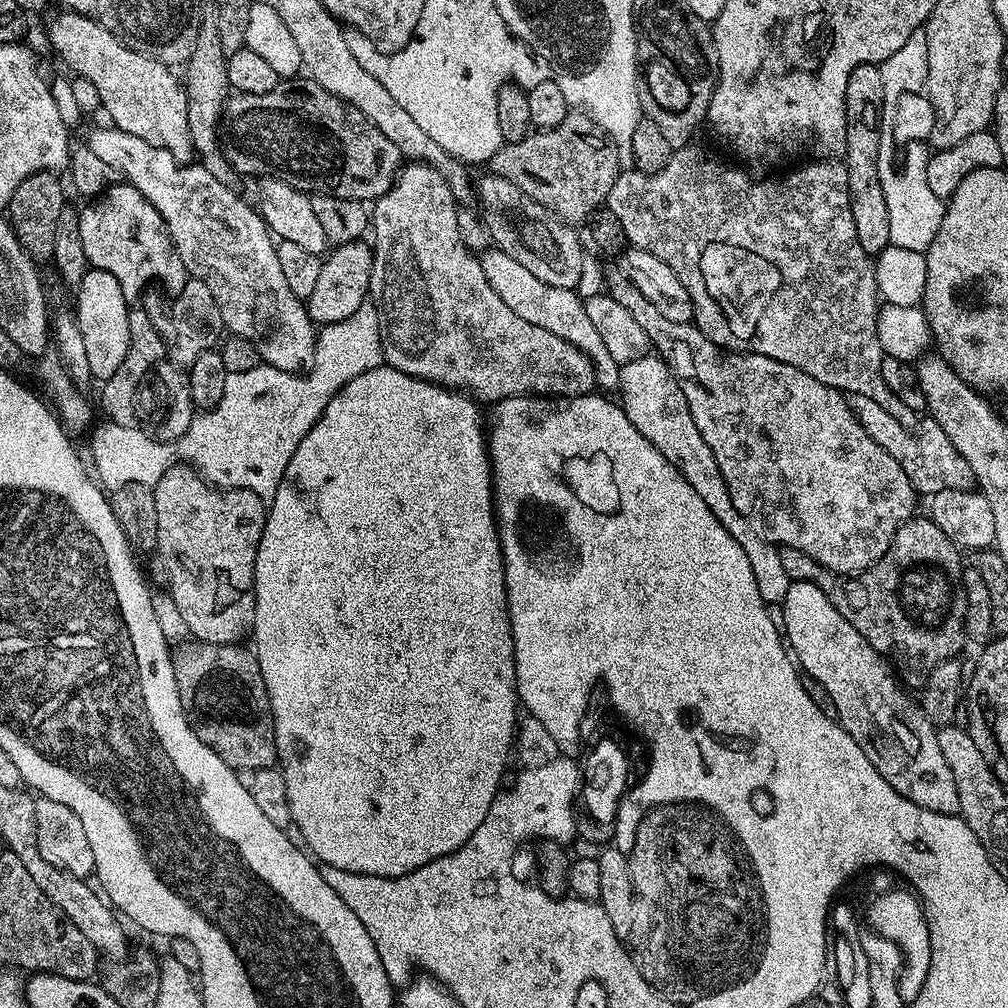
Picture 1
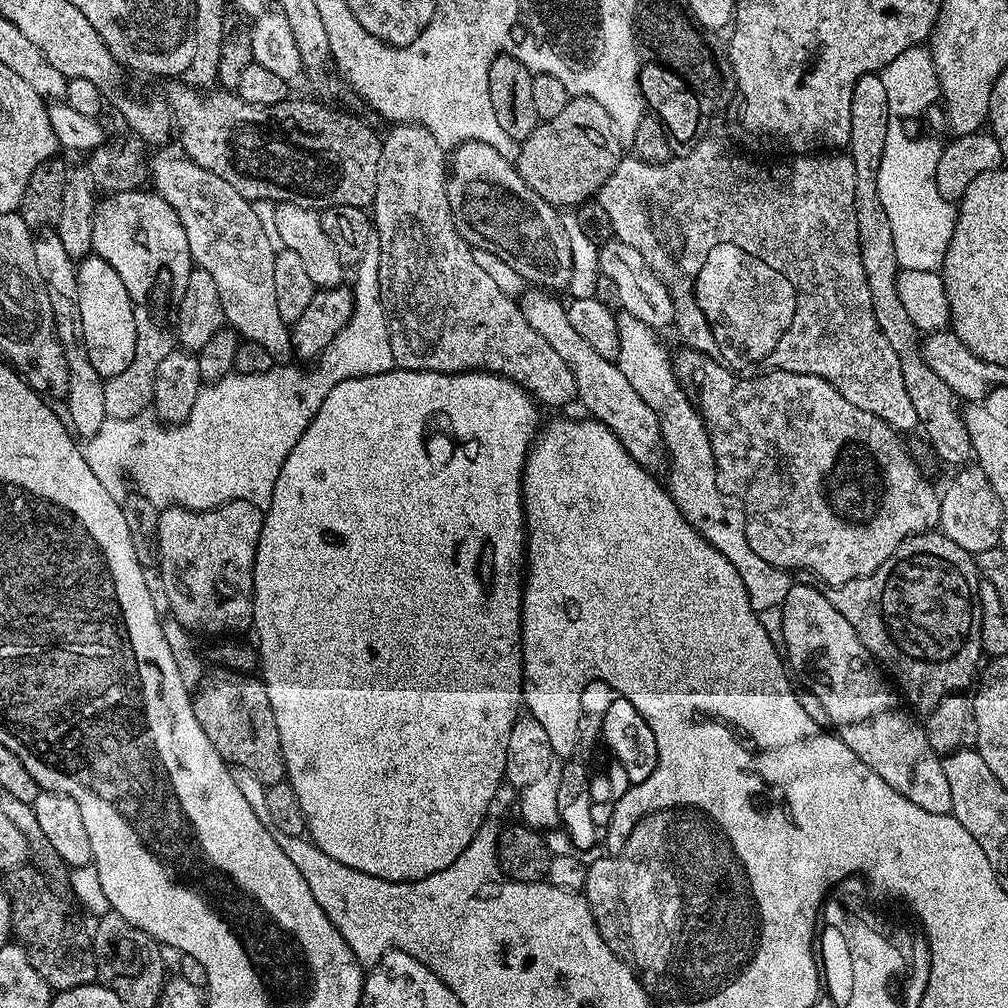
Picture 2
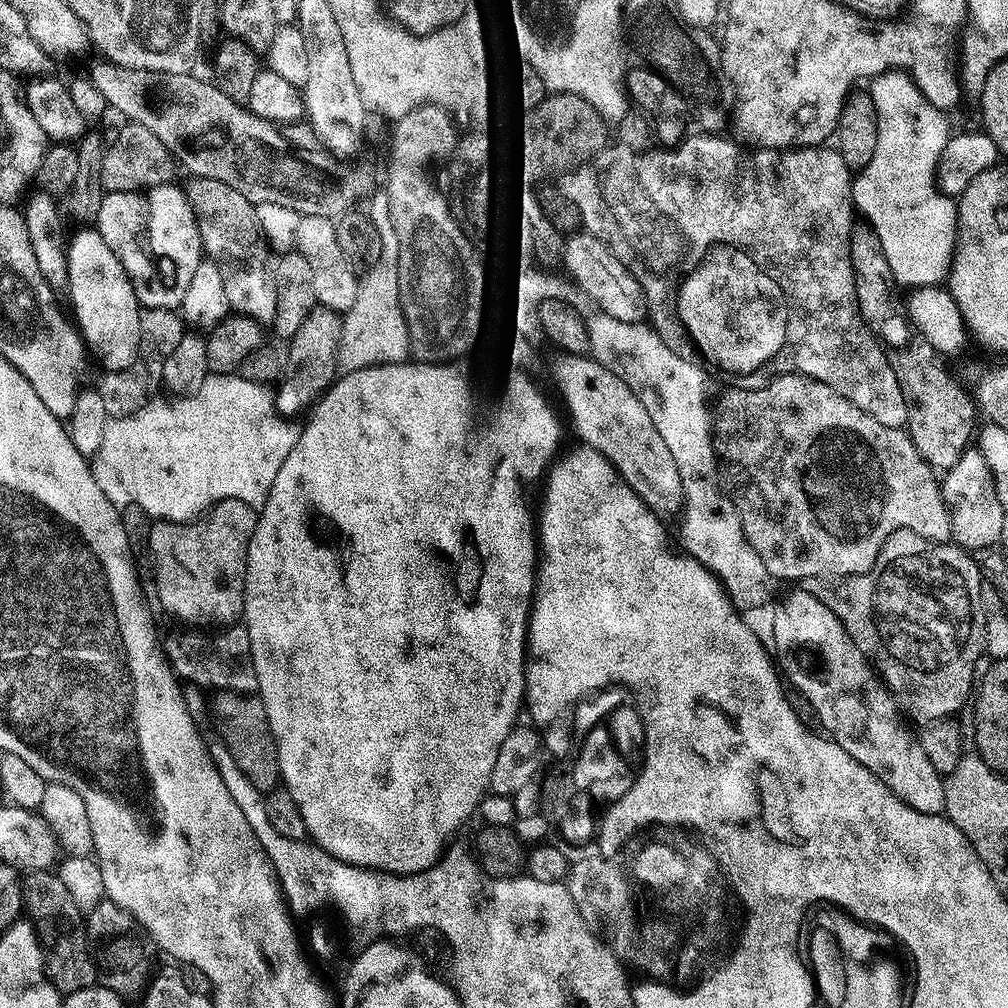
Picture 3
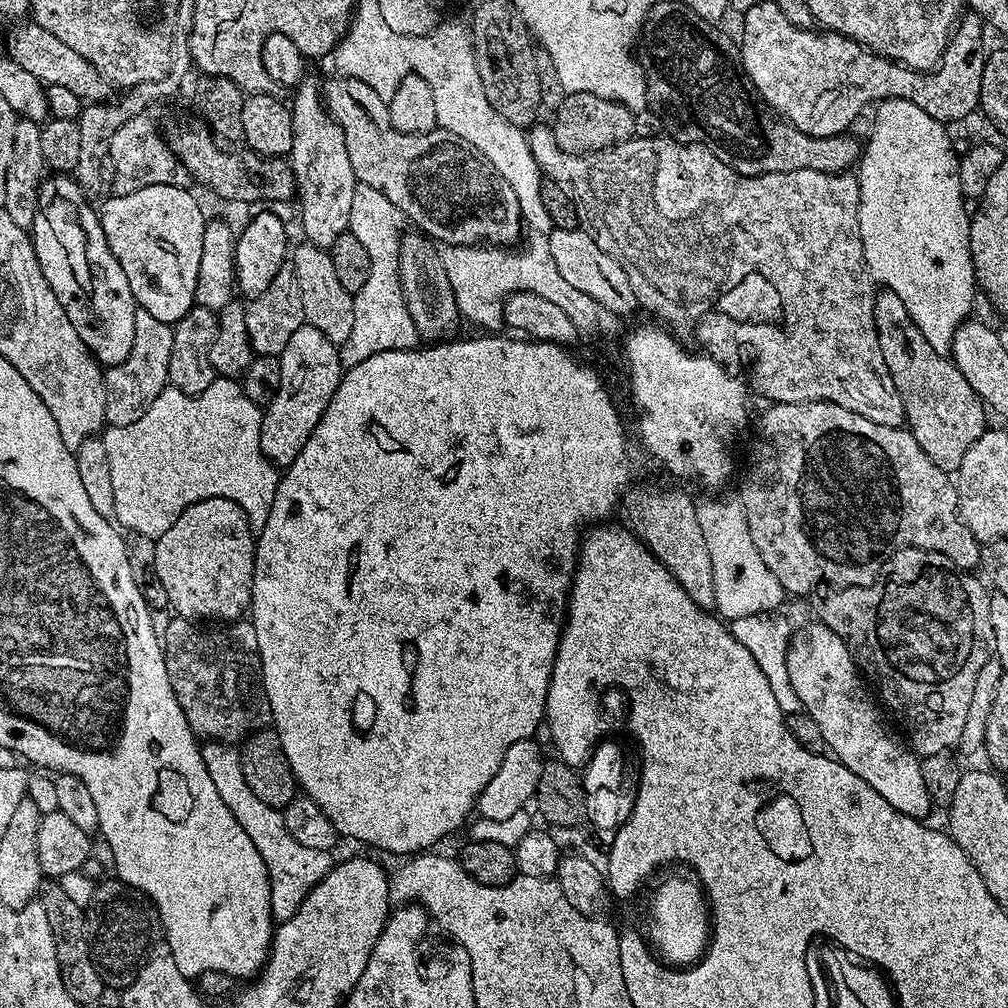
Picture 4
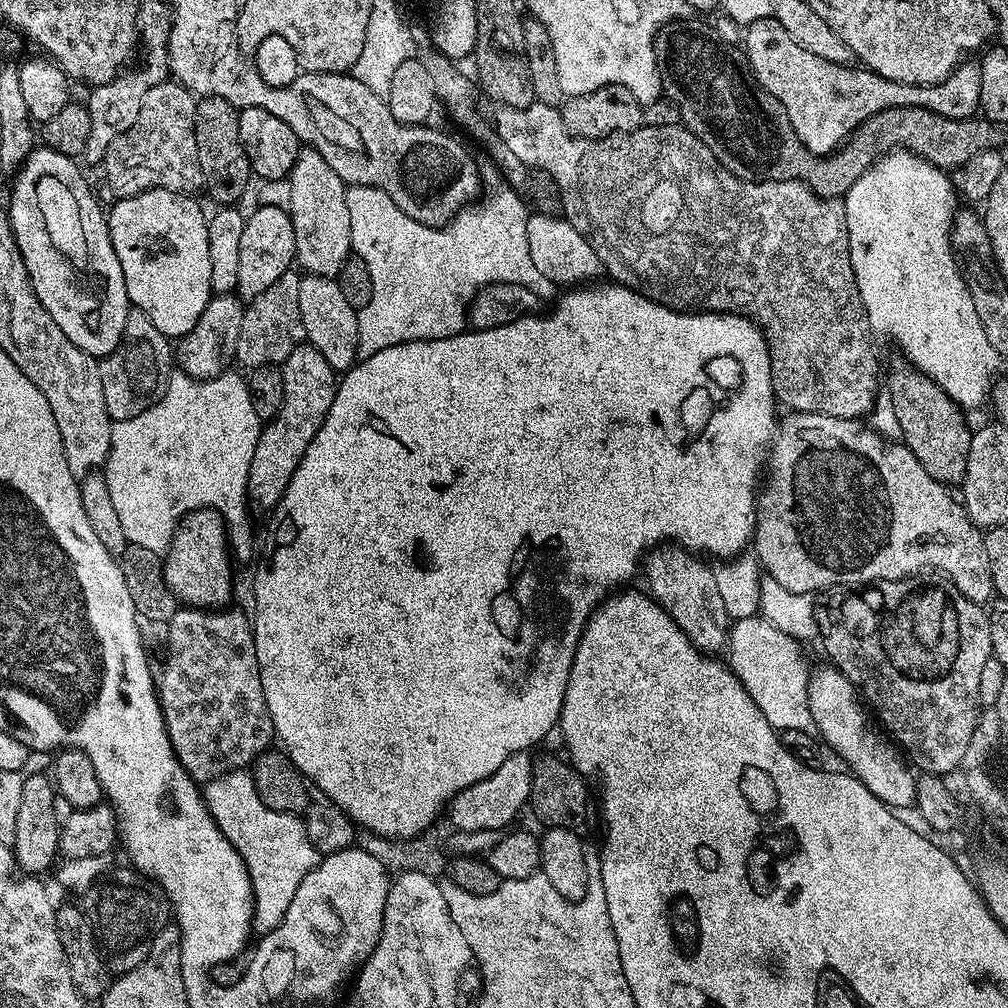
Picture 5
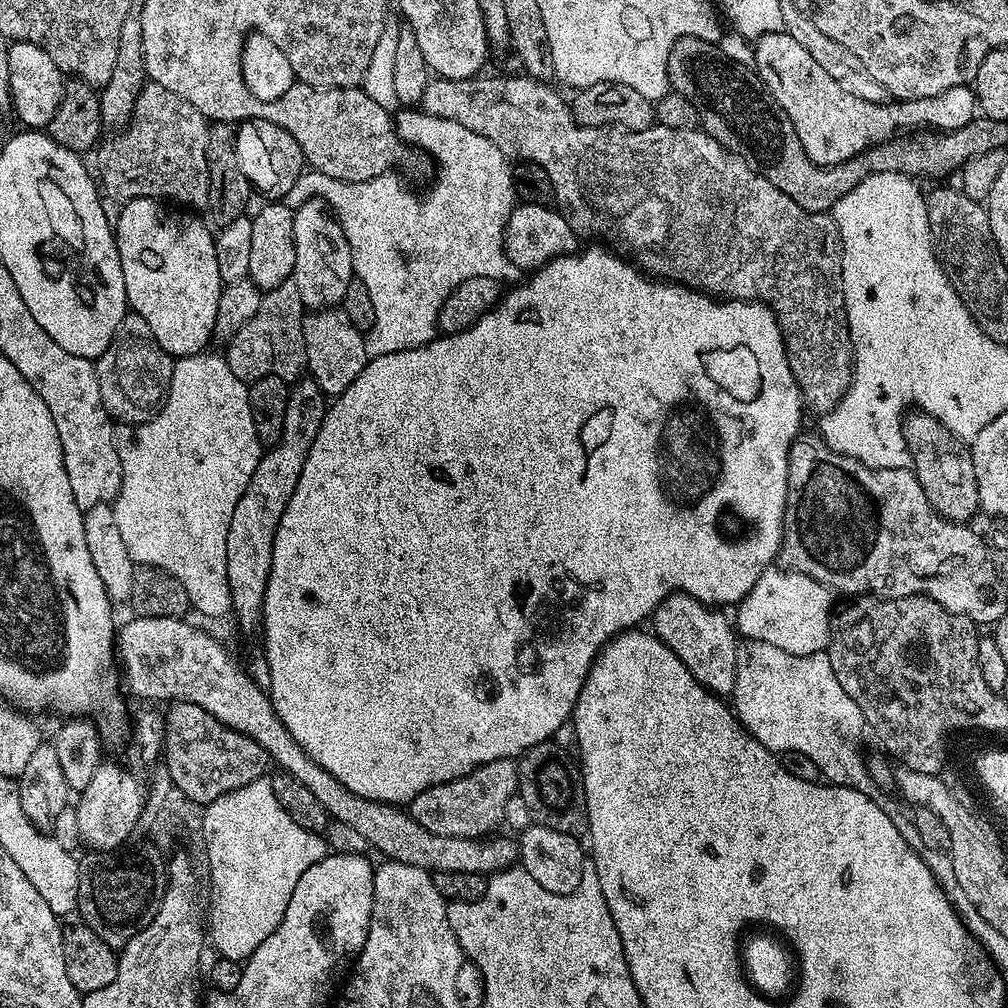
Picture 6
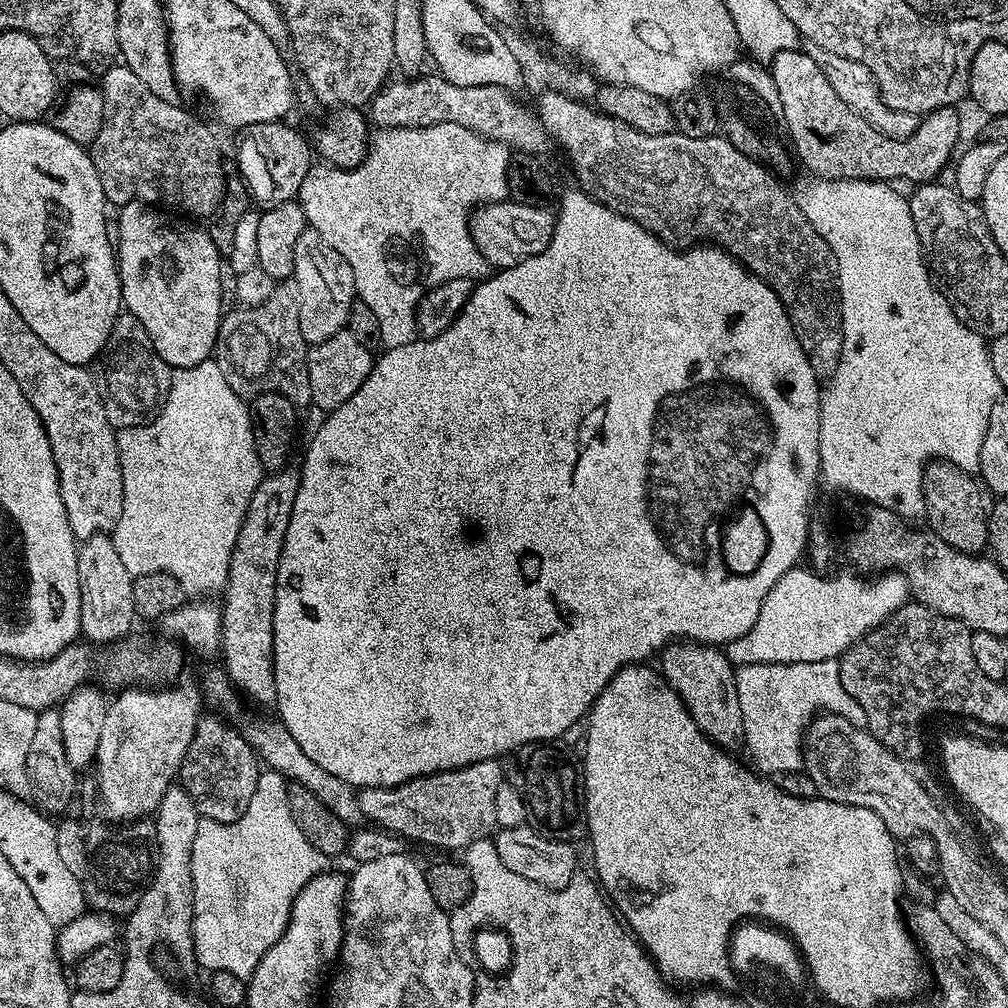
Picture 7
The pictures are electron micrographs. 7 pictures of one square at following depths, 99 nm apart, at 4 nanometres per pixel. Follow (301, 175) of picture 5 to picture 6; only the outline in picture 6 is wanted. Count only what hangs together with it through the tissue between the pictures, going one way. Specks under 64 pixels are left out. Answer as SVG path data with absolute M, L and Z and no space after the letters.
M319 198L307 200L293 211L294 218L294 270L291 279L296 281L298 294L302 298L305 309L319 310L322 308L335 308L343 305L346 286L354 278L352 271L352 251L346 242L346 234L342 226L336 221L331 208Z

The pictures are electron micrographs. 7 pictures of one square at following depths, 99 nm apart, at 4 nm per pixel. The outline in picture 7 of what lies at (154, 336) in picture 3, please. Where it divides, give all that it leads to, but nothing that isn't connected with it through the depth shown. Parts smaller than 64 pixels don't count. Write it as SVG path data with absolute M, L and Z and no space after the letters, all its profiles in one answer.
M121 311L110 330L106 346L94 364L96 385L113 428L119 430L151 424L163 410L170 394L173 371L170 365L162 362L158 350L154 350L154 342L150 342L146 326L142 326L131 312Z

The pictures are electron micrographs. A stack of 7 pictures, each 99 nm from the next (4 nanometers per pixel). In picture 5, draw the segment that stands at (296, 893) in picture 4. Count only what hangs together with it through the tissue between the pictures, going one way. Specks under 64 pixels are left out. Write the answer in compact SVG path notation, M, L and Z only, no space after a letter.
M248 770L227 772L203 785L208 813L222 834L238 850L252 883L252 926L265 934L282 922L294 892L306 874L318 863L315 846L308 840L305 821L290 812L270 810L258 798L258 790Z

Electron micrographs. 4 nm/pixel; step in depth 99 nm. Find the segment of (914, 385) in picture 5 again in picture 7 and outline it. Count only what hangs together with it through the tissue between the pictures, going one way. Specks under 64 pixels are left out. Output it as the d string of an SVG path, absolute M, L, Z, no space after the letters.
M948 460L929 461L923 472L924 518L929 522L929 529L960 552L981 553L987 547L988 541L986 500L984 504L981 493L983 491L971 473L964 472Z

